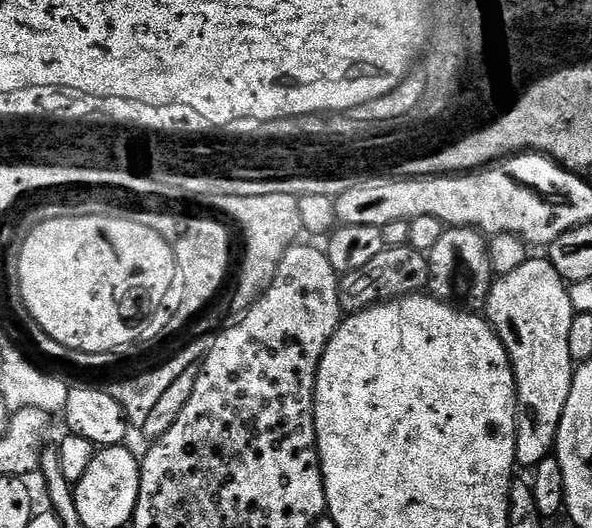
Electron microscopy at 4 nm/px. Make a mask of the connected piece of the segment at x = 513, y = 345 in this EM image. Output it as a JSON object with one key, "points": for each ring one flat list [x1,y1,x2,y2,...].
{"points":[[530,256,516,272,501,275,491,286,484,314,510,353,514,370,516,397,522,409,514,457,519,467,533,468,551,457,568,392,572,392,576,363,568,352,568,332,575,315,570,286,549,260]]}

